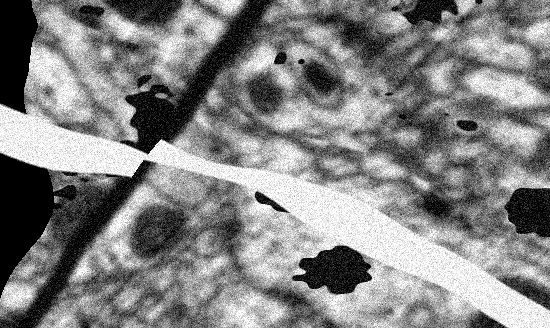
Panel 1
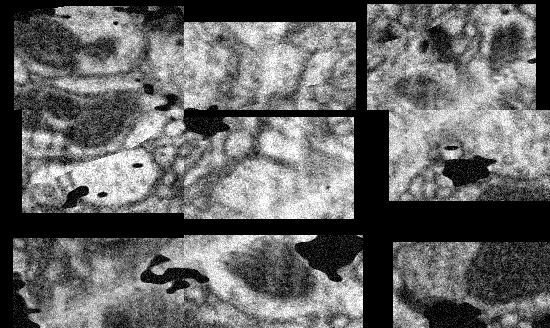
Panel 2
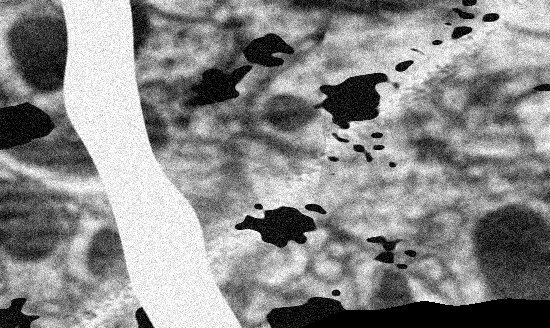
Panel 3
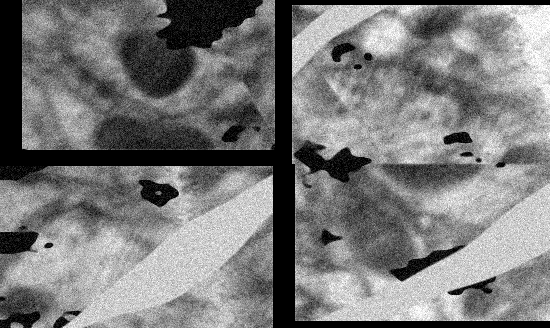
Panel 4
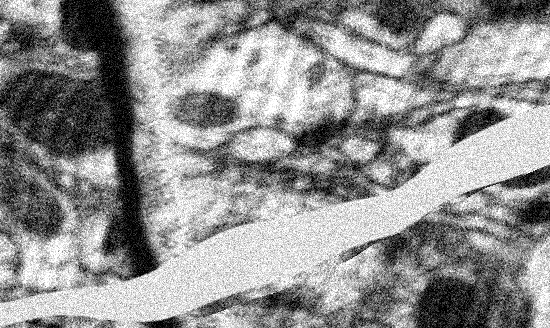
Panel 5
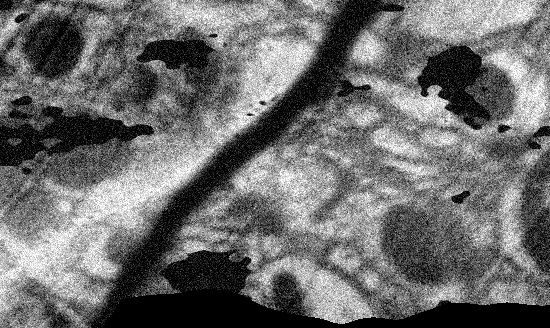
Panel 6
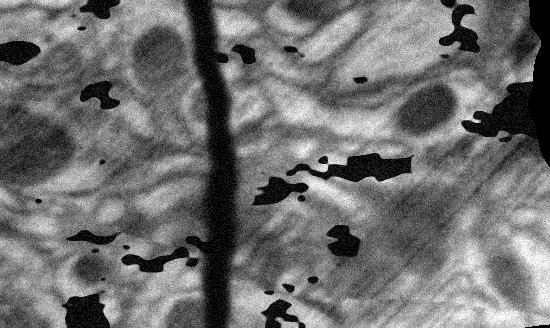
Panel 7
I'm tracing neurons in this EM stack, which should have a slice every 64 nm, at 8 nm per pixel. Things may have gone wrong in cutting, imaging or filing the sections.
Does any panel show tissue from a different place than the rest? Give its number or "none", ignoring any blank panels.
2

